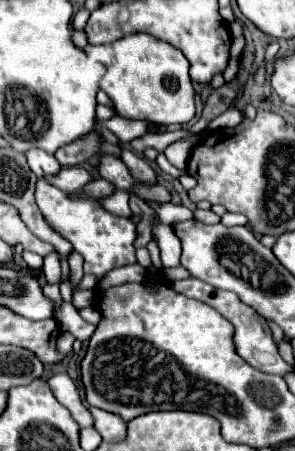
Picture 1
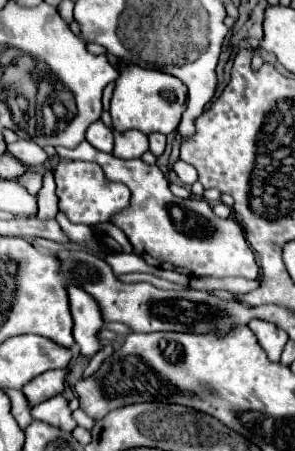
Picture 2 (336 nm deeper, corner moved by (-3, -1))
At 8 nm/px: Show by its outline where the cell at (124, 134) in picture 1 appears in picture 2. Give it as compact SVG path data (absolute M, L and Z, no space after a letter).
M95 121L87 133L85 139L99 151L103 153L111 153L113 151L113 131L103 123L103 121Z

